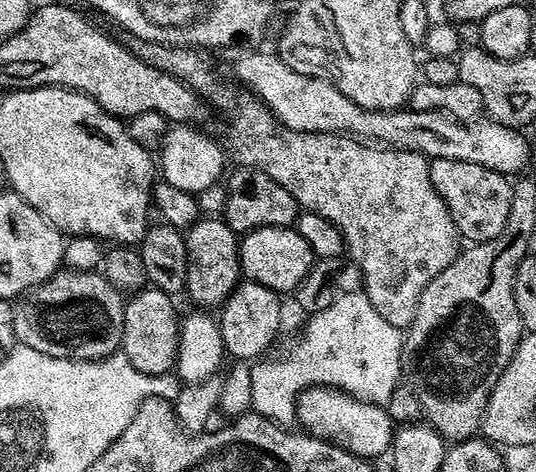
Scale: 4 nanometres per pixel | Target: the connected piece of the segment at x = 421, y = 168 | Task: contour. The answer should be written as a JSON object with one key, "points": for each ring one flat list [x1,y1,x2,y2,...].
{"points":[[146,42,140,43,137,48,137,55,149,62,153,66,157,66,161,70,165,70,169,74,173,74,178,80,183,81,190,88,194,88,200,96,206,98,212,105,215,104,223,112,231,112,231,148,229,144,229,152,235,155,235,164,245,168,256,168,265,174,269,174,269,178,273,178,273,182,281,182,281,186,285,186,285,190,289,190,289,194,293,194,293,198,299,203,300,209,308,212,316,212,321,214,321,218,329,218,329,222,333,222,333,226,337,226,337,230,341,230,343,235,343,242,345,245,345,252,350,259,355,261,355,264,361,270,363,275,362,291,366,292,369,302,373,304,373,309,377,310,381,317,386,321,391,322,393,326,399,329,406,329,414,320,414,312,417,310,419,299,422,291,429,286,429,282,433,278,437,278,439,274,447,266,455,260,461,251,461,237,459,231,455,228,453,218,449,214,449,210,445,206,445,202,437,194,437,190,431,181,431,165,426,156,410,152,409,150,401,150,400,148,389,148,386,146,376,146,371,142,364,142,354,136,340,134,338,132,298,132,289,126,282,124,273,113,261,103,261,101,252,96,246,90,238,90,234,92,227,84,219,84,219,80,215,77,215,72,211,69,211,64,206,60,204,53,197,48,176,48,170,44,149,44]]}

